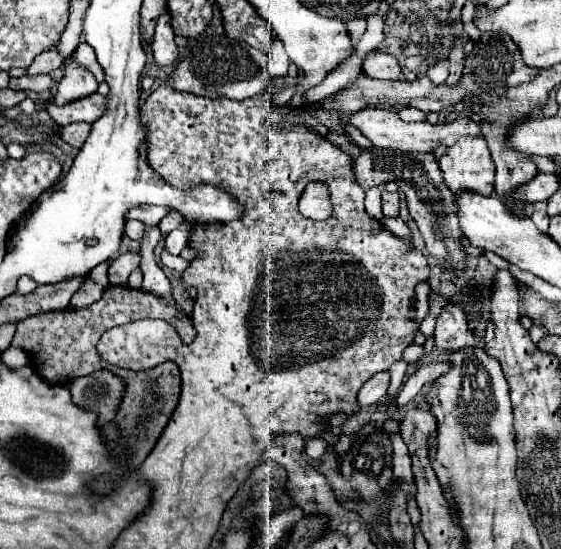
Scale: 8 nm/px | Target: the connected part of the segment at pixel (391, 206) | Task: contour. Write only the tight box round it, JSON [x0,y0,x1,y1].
[382,192,400,216]

